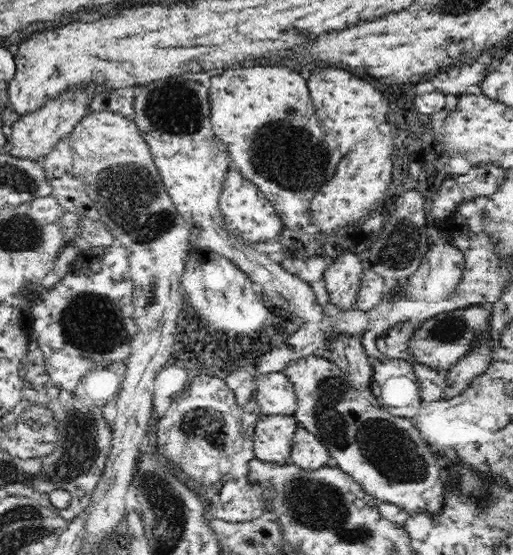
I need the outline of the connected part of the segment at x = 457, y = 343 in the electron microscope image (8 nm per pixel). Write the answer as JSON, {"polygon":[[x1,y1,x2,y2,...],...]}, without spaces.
{"polygon":[[474,305,468,309,438,314,430,320,427,319,413,330,412,336,405,343,408,347,408,354,414,361,449,370,453,364,456,364,457,360,460,360,468,352,476,332,488,328,490,321,491,308,488,306]]}

